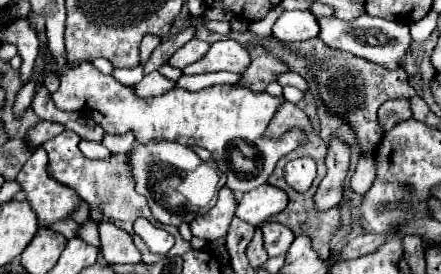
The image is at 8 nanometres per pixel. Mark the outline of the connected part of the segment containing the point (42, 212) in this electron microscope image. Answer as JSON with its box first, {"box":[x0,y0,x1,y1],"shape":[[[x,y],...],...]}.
{"box":[16,147,82,228],"shape":[[[38,147],[32,152],[32,156],[28,158],[28,162],[22,166],[20,174],[16,176],[16,182],[20,184],[22,192],[26,194],[26,200],[30,202],[32,210],[36,212],[40,228],[48,228],[54,222],[72,218],[72,212],[78,210],[78,206],[82,204],[82,198],[76,194],[76,190],[60,184],[58,180],[54,180],[48,174],[48,154],[46,154],[46,150],[42,147]]]}

